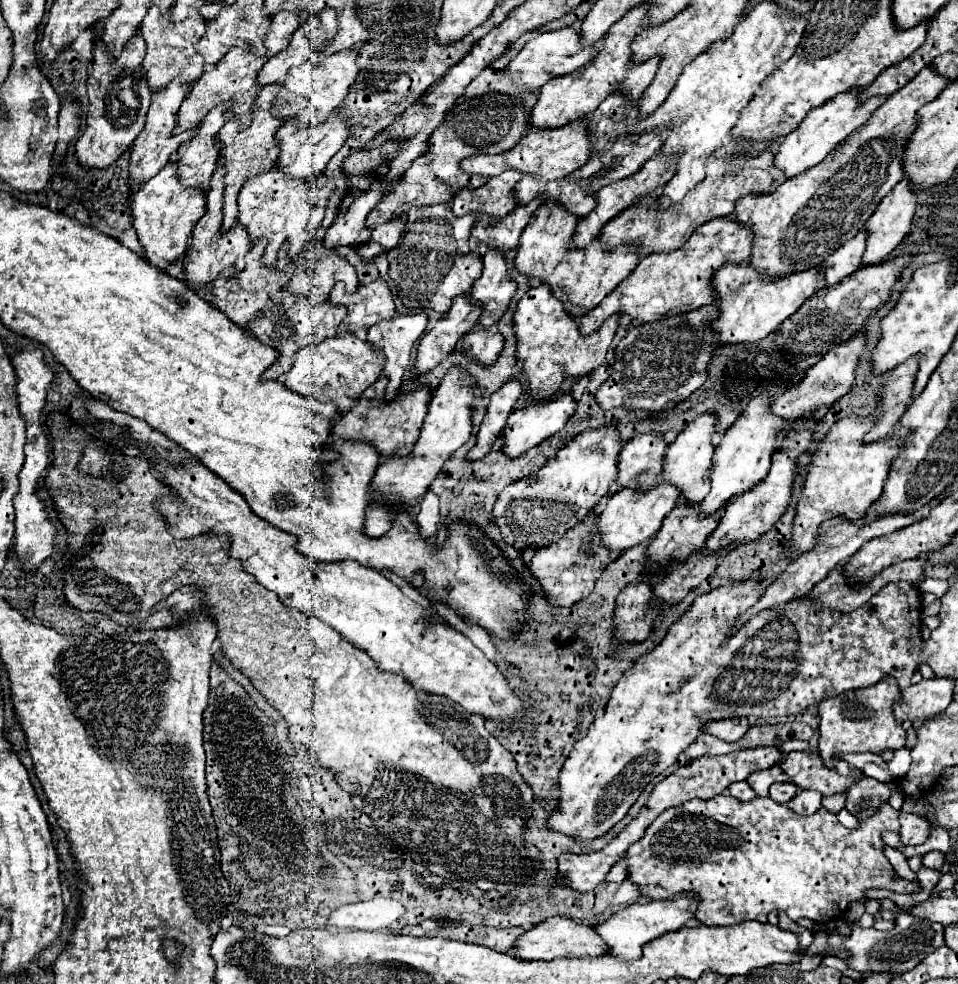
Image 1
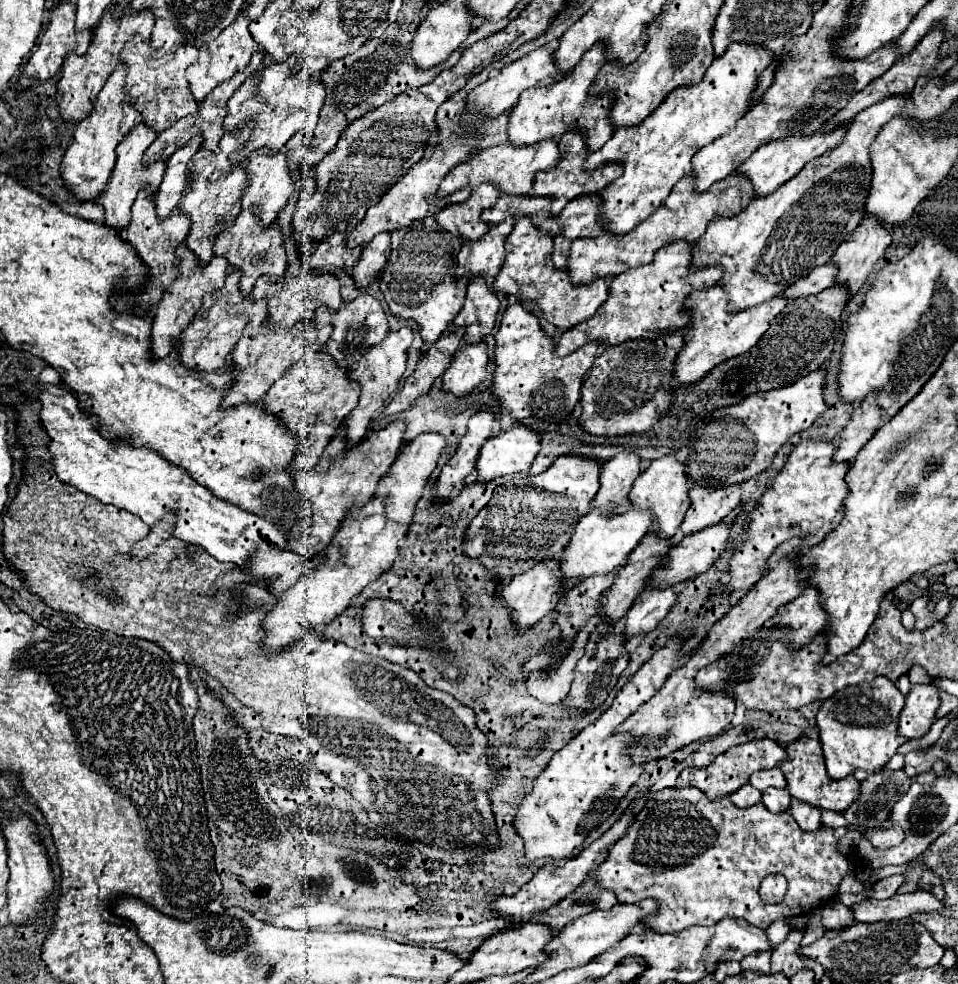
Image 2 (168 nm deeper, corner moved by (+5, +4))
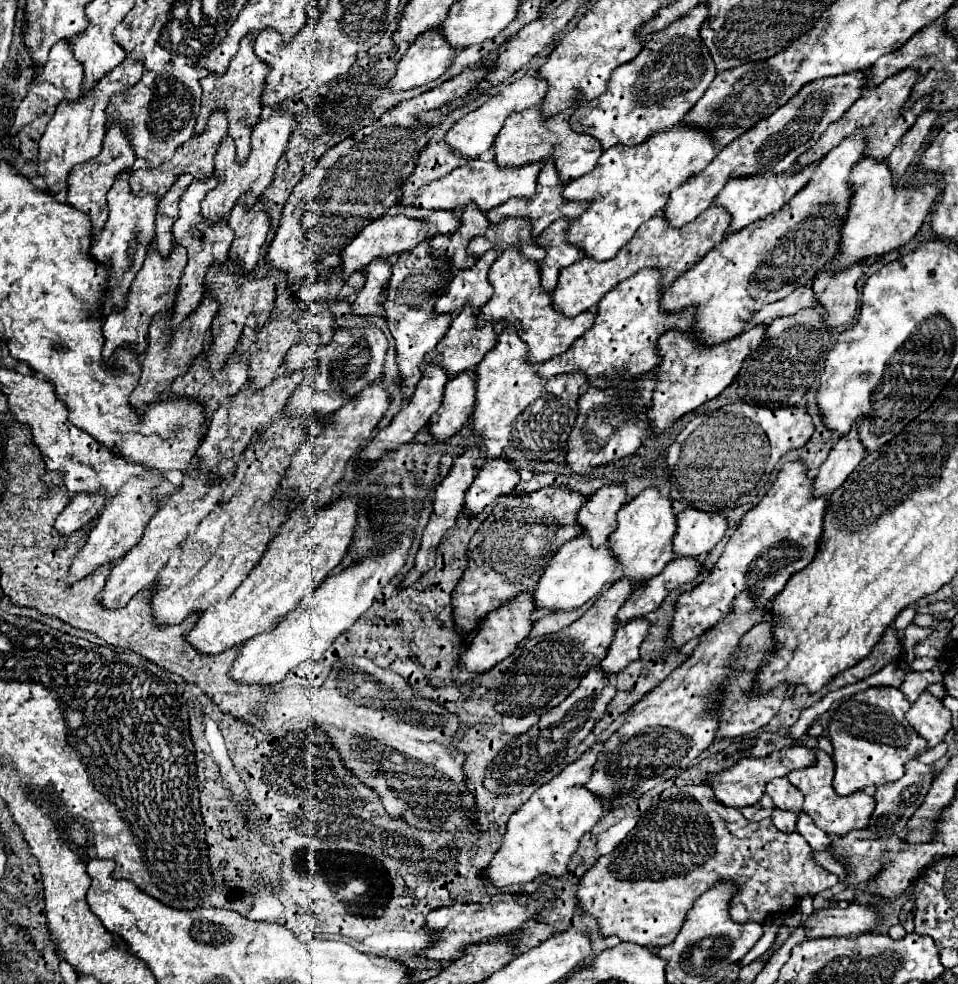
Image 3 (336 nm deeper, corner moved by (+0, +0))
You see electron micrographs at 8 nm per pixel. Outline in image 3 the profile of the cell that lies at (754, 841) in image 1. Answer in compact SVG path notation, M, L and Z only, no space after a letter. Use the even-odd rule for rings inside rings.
M698 784L664 790L662 796L640 816L630 834L582 874L576 898L580 910L596 918L602 936L618 936L622 942L660 948L674 942L694 900L724 878L732 878L738 884L738 892L730 904L730 916L736 922L754 920L760 924L770 914L790 912L806 892L818 894L838 882L836 874L826 872L812 860L812 848L798 832L784 834L776 830L770 818L760 824L748 822L738 808L722 806L708 784Z

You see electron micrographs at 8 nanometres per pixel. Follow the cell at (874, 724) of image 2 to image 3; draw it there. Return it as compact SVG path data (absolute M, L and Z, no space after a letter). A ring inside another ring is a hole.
M880 686L858 692L844 700L830 722L830 742L834 746L834 790L840 796L850 796L866 786L880 786L904 776L904 766L928 750L926 740L914 732L904 714L910 702L898 688Z

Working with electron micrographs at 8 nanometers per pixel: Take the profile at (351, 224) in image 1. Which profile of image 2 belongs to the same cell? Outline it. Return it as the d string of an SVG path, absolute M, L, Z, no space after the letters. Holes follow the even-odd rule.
M333 232L319 242L309 266L313 270L325 270L327 266L339 266L351 270L361 256L361 248L347 248L347 232Z

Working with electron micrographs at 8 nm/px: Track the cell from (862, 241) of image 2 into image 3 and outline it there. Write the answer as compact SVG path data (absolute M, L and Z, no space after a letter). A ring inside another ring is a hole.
M864 262L846 268L844 272L820 272L814 278L812 290L816 294L818 306L826 310L826 326L838 328L854 320L858 310L858 292L856 282L862 276Z

